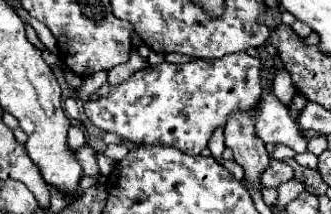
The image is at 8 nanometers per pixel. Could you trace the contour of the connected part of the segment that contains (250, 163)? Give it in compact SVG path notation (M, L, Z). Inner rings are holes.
M257 108L253 112L233 112L229 124L225 124L225 146L233 150L233 160L243 166L245 178L261 190L259 174L269 166L269 154L265 144L255 134Z

